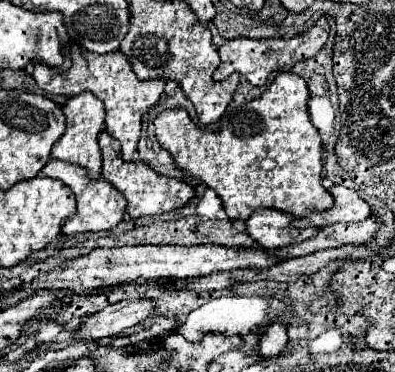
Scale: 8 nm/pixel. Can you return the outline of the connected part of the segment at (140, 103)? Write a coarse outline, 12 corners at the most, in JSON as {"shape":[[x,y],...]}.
{"shape":[[121,52],[85,54],[55,72],[33,62],[51,94],[91,92],[107,108],[105,130],[131,162],[143,112],[165,82],[137,80]]}

